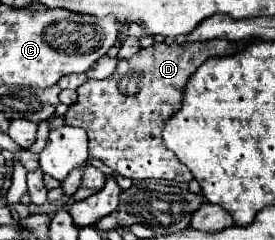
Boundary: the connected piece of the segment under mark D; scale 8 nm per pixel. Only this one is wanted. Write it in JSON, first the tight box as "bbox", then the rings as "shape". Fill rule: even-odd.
{"bbox":[66,38,254,184],"shape":[[[254,38],[240,42],[206,40],[164,44],[156,42],[150,48],[142,48],[132,58],[120,60],[116,72],[106,80],[88,80],[78,88],[78,100],[68,108],[66,124],[80,126],[90,138],[90,156],[100,158],[108,166],[114,166],[116,174],[130,180],[162,178],[188,184],[192,180],[190,170],[162,144],[162,126],[166,118],[172,118],[182,108],[182,96],[190,76],[208,58],[222,58],[236,54],[248,46]]]}

